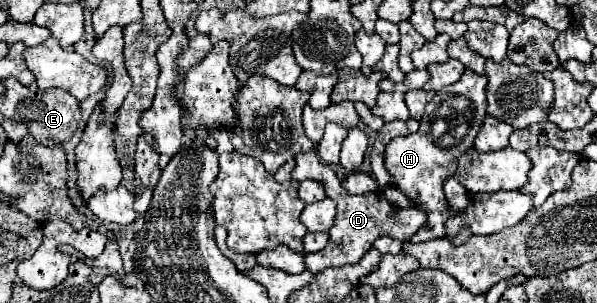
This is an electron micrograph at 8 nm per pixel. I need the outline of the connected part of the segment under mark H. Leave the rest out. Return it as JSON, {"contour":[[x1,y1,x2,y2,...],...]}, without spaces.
{"contour":[[466,69,454,85,440,89,426,105,420,129,416,133,398,137,386,147,386,167,394,179,394,185,408,197,416,199,428,215,426,225,412,237,414,243,446,237,444,221,452,215,460,215,460,211,454,213,448,209,442,193,442,181,454,175,458,157,472,147,476,133,482,127,482,121,486,117,486,83,488,81,484,75,476,75,472,69]]}

